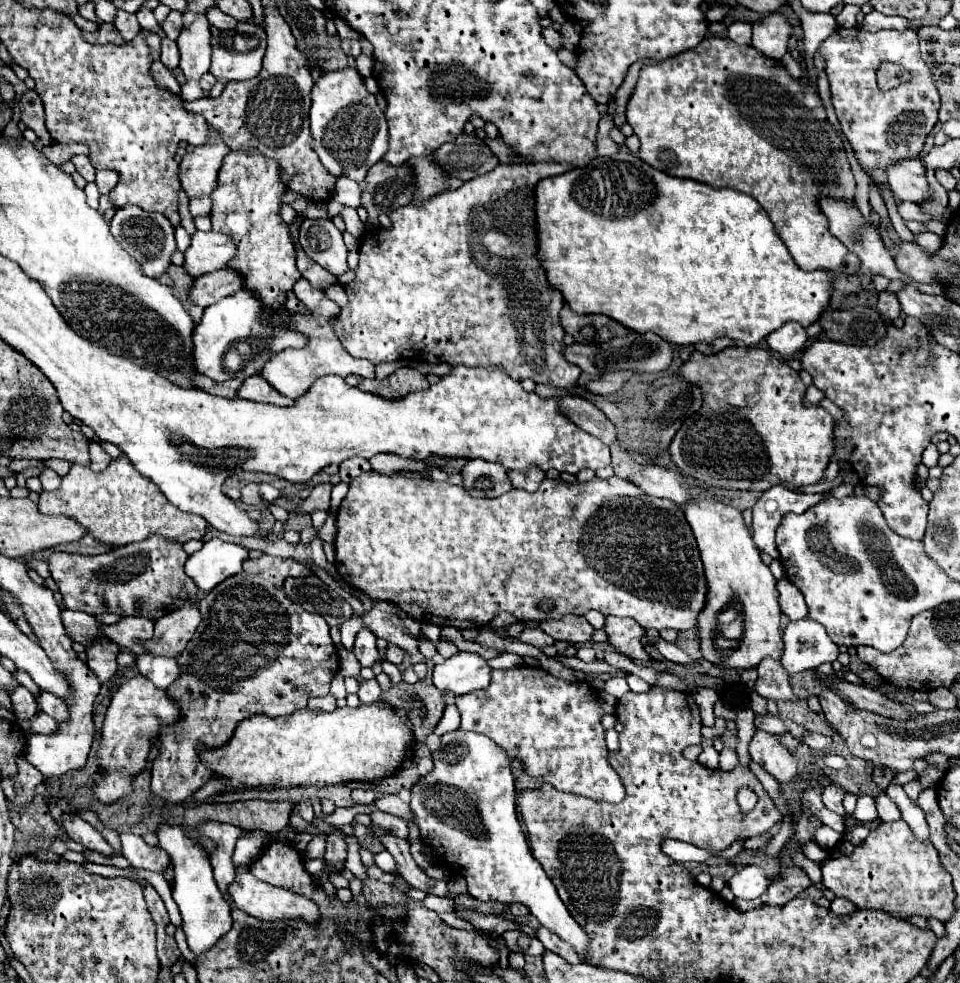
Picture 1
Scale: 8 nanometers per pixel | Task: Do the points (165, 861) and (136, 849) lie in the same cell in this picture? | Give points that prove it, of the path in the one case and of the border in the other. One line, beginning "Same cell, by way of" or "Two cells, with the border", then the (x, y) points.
Same cell, by way of (151, 850)

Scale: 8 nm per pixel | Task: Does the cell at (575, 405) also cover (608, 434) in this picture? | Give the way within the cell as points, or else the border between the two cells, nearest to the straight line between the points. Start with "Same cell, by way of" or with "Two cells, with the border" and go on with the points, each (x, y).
Same cell, by way of (596, 415)

